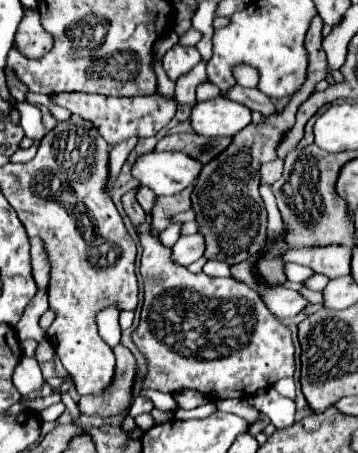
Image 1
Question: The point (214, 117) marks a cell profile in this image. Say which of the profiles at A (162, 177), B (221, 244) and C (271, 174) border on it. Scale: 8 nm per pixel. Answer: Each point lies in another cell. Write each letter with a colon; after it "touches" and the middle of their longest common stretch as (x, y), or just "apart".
A: apart
B: touches (242, 129)
C: apart

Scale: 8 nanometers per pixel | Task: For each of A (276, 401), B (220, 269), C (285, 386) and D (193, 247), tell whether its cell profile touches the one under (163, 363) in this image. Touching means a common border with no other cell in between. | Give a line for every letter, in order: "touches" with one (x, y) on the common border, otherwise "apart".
A: touches (259, 390)
B: touches (214, 275)
C: touches (282, 378)
D: touches (174, 260)

